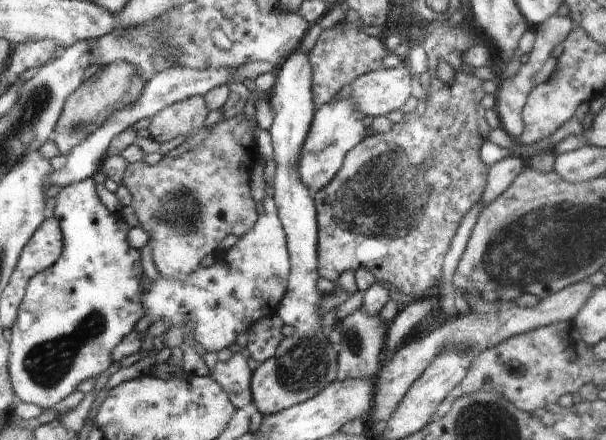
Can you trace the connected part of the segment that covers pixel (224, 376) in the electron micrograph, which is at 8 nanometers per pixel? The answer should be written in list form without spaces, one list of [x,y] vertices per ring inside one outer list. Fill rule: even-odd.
[[[239,352],[228,361],[218,362],[209,375],[227,393],[235,409],[242,409],[252,402],[250,380],[253,372],[249,369],[247,359]]]

